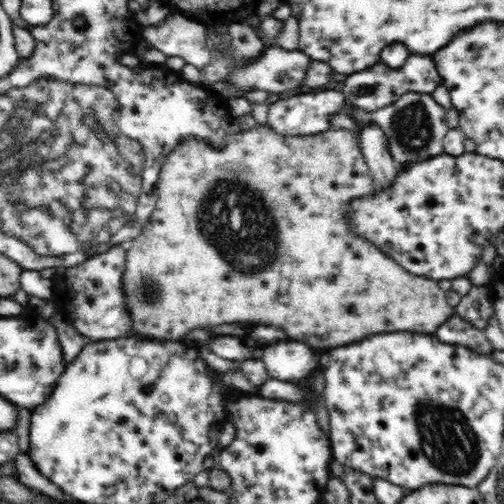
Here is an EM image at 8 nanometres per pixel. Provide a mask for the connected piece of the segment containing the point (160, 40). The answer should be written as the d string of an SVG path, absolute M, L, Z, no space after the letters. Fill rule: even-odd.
M170 11L158 24L143 27L142 37L167 57L180 56L200 70L214 59L206 34L202 22Z

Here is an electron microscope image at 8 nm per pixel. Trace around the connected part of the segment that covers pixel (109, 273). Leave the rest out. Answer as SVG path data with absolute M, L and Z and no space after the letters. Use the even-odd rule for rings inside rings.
M116 245L106 252L87 258L78 266L63 268L52 278L52 305L69 316L69 320L88 341L113 340L128 337L132 331L132 317L124 302L124 289L120 281L126 268L127 246Z

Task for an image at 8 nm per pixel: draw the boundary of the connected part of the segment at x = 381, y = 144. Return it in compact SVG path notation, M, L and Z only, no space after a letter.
M374 122L360 128L359 147L377 188L388 188L400 170L388 148L386 133Z

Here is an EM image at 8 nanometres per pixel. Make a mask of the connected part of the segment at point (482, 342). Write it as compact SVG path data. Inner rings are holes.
M452 315L444 324L438 326L435 336L446 344L462 346L474 353L491 354L494 352L485 332L464 320L460 315Z

